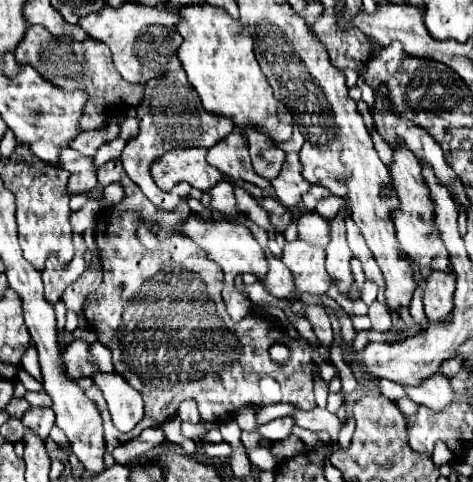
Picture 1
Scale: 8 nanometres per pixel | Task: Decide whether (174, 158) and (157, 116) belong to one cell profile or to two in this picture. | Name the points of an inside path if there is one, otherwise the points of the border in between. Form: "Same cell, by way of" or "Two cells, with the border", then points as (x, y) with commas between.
Two cells, with the border (175, 187), (172, 191), (167, 192), (157, 187), (150, 172), (152, 160), (163, 156), (166, 150), (170, 150), (173, 147), (207, 148)

